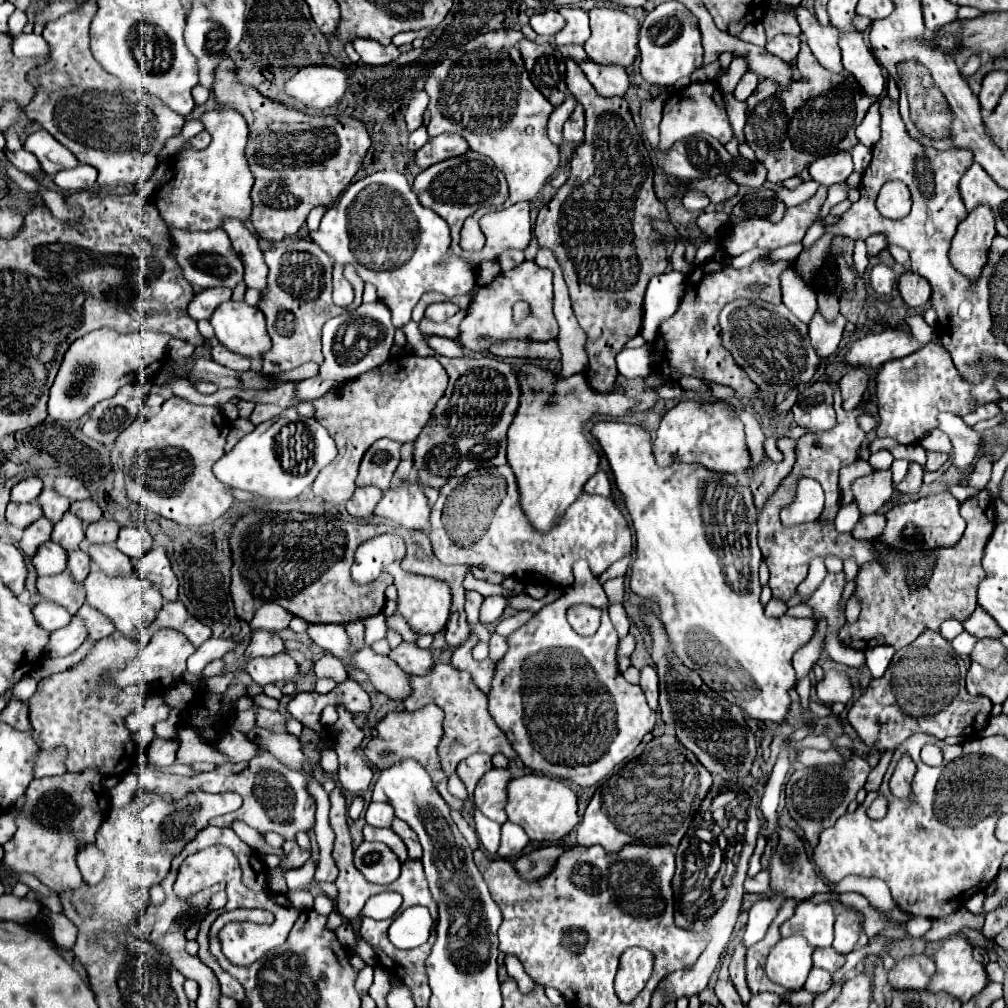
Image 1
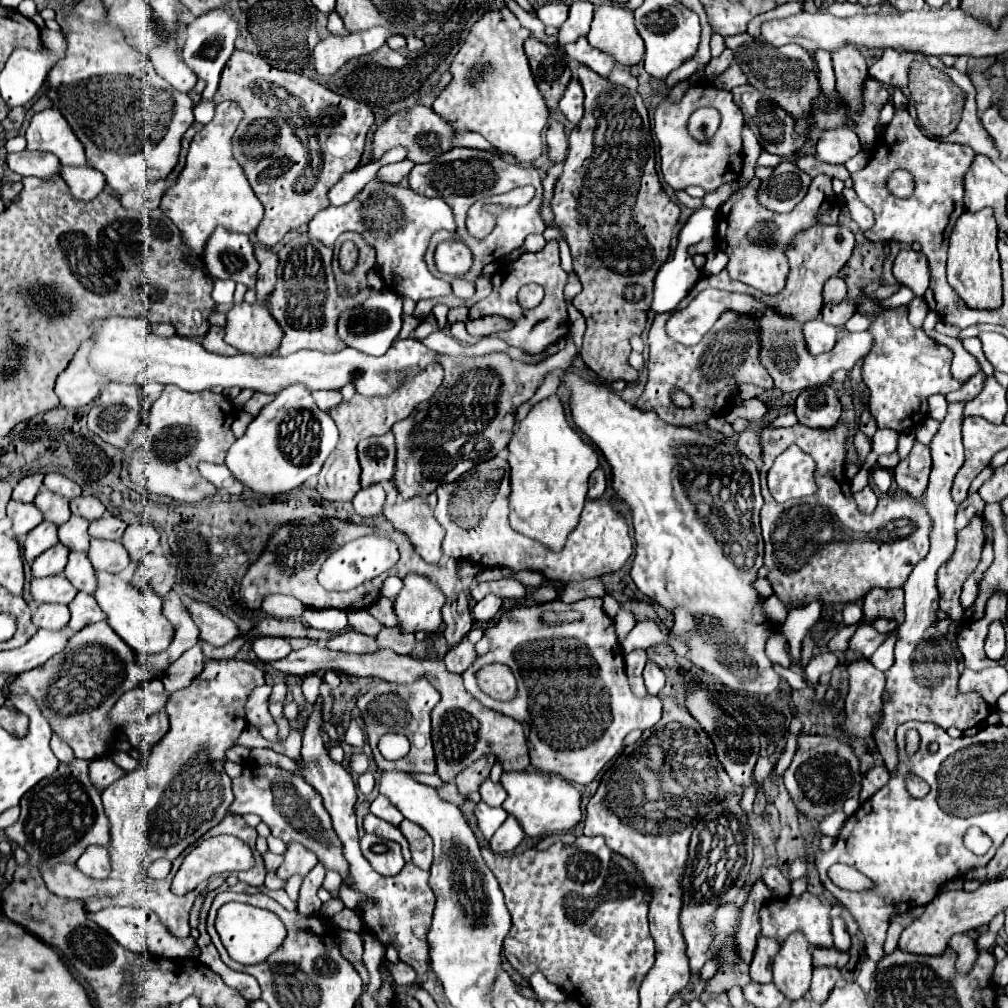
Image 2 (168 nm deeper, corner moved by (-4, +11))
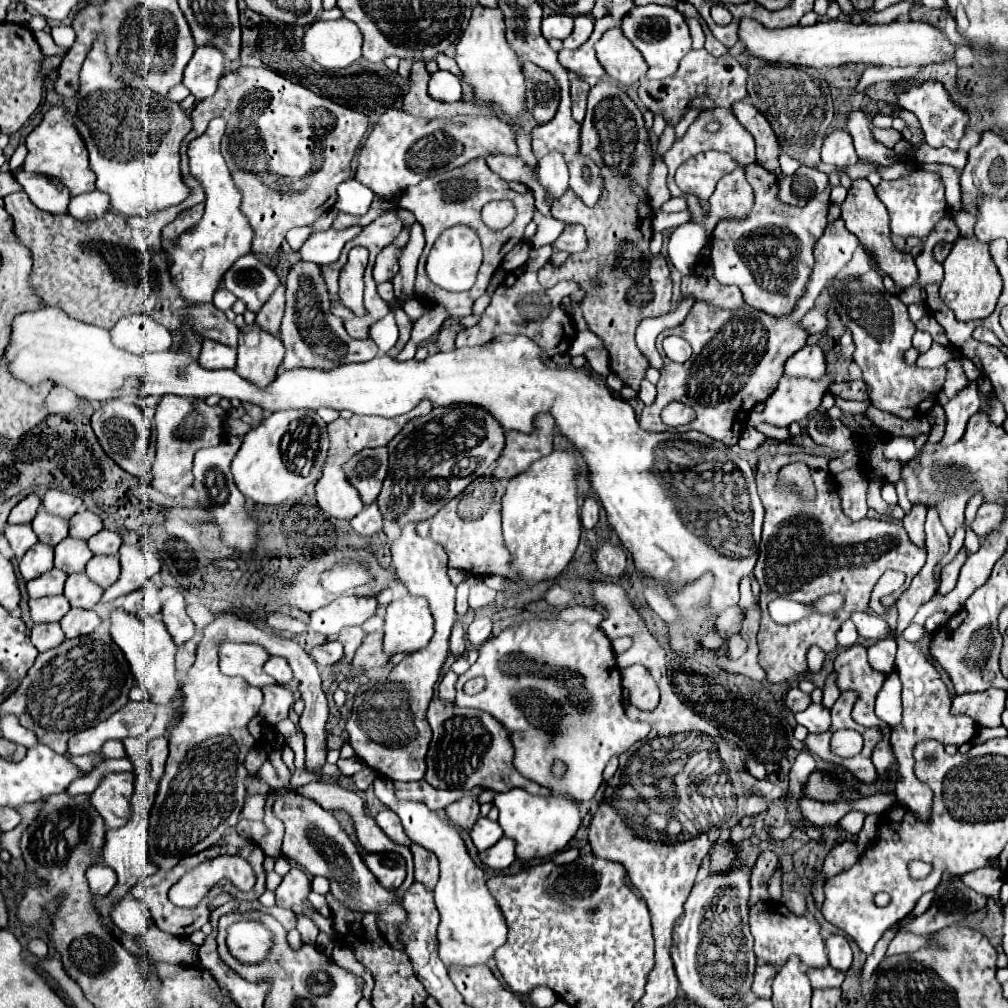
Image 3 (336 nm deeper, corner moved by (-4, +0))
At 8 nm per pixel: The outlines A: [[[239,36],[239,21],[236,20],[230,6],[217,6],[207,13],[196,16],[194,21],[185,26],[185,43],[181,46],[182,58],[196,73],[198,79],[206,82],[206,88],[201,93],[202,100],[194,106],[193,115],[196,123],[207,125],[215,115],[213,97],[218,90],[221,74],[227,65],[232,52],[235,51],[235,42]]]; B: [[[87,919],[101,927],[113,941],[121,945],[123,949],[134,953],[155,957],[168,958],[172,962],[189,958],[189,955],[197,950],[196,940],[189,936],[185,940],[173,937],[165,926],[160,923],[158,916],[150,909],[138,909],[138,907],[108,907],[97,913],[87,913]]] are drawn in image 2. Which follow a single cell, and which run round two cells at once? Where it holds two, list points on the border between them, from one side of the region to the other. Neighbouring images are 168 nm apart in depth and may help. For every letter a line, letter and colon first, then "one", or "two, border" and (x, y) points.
A: one
B: one

